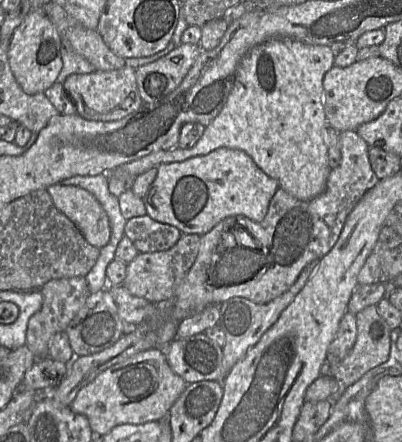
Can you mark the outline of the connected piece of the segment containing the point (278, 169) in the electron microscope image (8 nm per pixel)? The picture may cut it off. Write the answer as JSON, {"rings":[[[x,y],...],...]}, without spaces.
{"rings":[[[281,38],[270,39],[262,44],[259,44],[253,47],[242,58],[235,73],[233,88],[224,107],[222,108],[220,113],[212,120],[212,122],[205,126],[204,133],[193,147],[188,149],[176,147],[171,150],[153,152],[134,161],[122,164],[117,168],[122,169],[122,171],[126,171],[132,176],[137,176],[147,171],[148,169],[158,167],[163,163],[181,162],[190,157],[206,155],[220,147],[227,147],[246,152],[262,171],[264,171],[268,176],[274,178],[278,182],[279,187],[284,189],[290,195],[300,200],[311,200],[320,195],[325,190],[327,179],[331,171],[331,167],[329,166],[328,162],[328,149],[325,144],[325,127],[328,125],[328,123],[323,106],[323,78],[326,72],[334,66],[334,61],[335,55],[333,54],[331,47],[325,45],[307,45],[299,41]]]}

